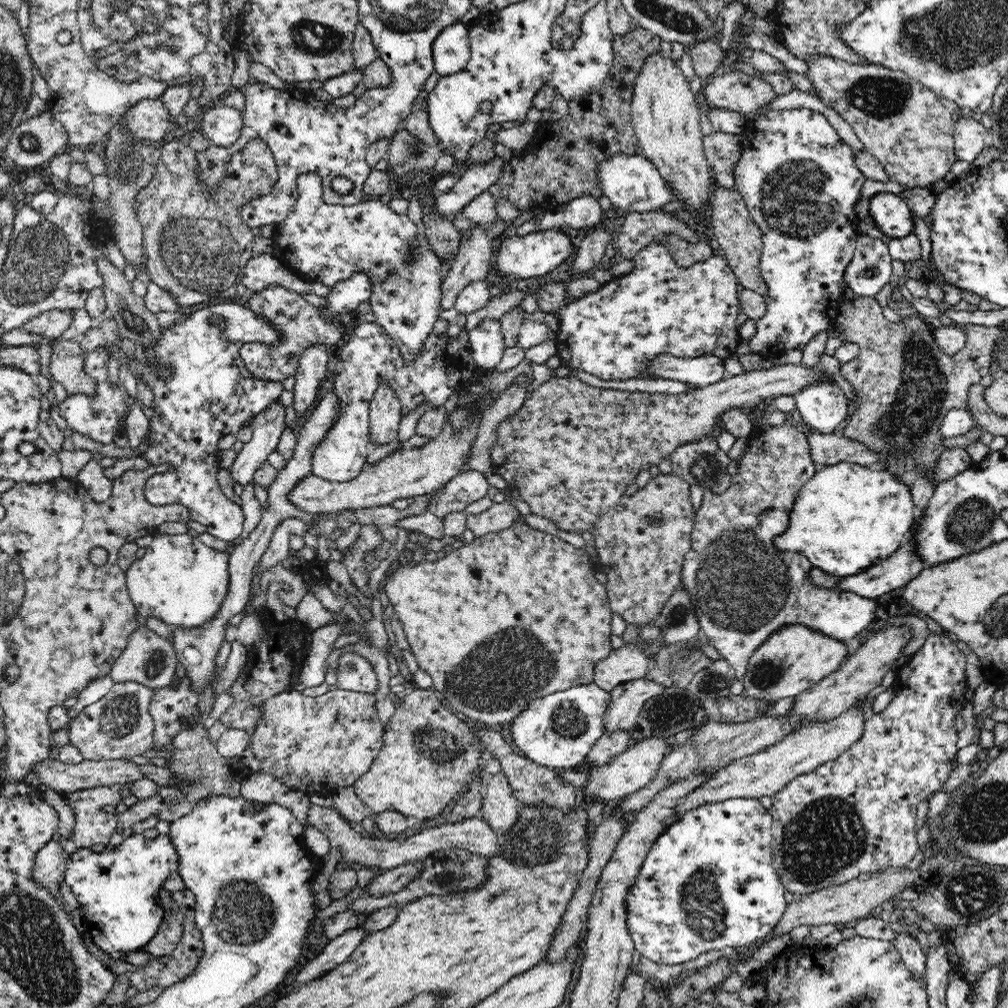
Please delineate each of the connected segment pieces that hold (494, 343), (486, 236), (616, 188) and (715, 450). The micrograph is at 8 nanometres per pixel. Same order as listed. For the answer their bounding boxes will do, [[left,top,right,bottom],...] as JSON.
[[468,320,506,372],[440,218,506,310],[595,154,678,212],[670,435,731,489]]

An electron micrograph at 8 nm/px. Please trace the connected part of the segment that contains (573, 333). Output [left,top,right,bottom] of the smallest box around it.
[534,244,741,380]

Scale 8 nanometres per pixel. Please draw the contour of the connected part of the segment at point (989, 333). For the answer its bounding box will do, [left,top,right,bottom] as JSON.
[836,296,1000,509]

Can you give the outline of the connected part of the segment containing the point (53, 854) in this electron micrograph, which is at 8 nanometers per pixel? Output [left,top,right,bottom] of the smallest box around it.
[33,840,69,893]

